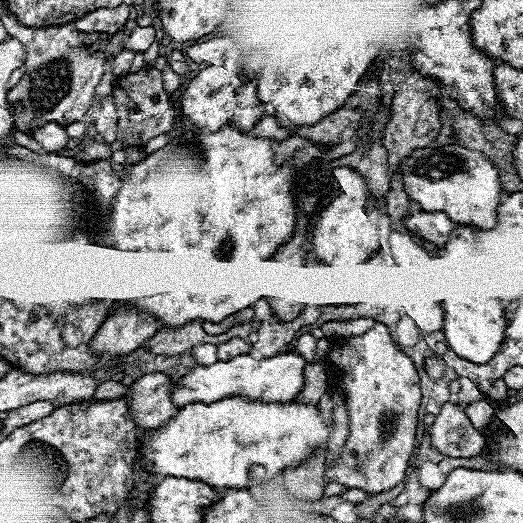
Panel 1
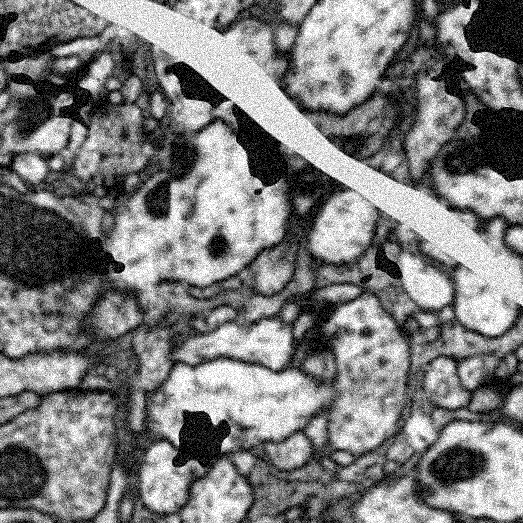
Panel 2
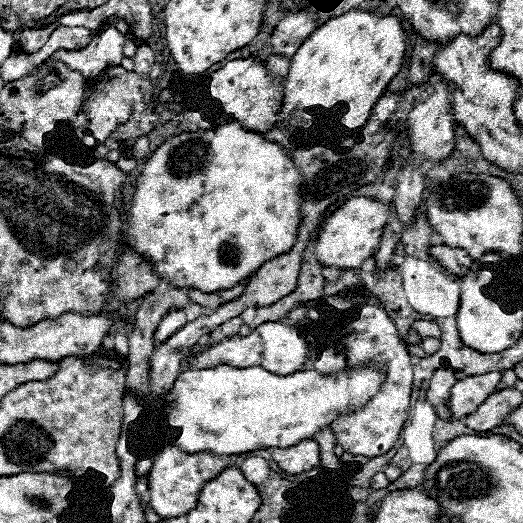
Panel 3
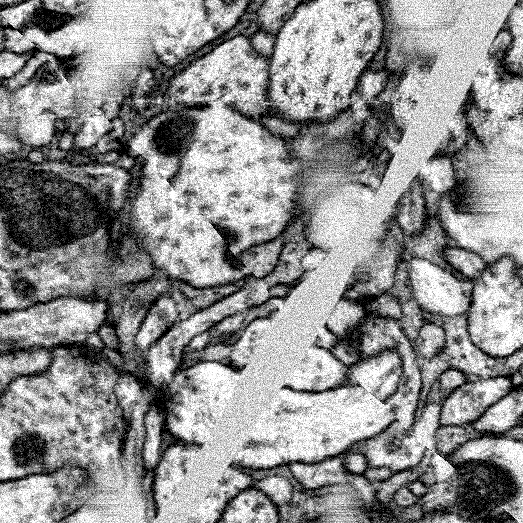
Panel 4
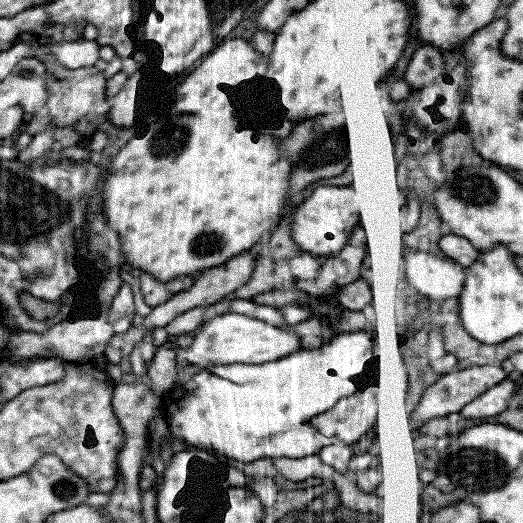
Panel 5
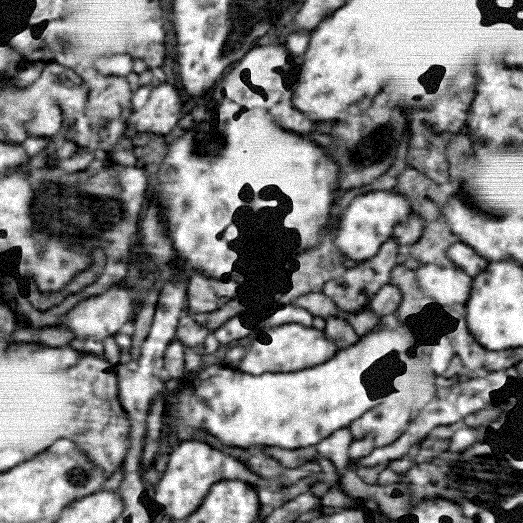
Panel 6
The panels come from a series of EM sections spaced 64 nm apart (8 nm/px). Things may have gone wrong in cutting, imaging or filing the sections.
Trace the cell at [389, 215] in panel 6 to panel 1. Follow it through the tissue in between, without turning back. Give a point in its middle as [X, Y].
[351, 228]

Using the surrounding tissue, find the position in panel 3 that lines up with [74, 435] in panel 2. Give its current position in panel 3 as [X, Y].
[84, 404]

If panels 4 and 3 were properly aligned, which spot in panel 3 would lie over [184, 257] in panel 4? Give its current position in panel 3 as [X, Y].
[190, 259]

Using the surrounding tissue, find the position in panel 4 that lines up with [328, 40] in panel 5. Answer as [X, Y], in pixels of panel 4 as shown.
[335, 31]

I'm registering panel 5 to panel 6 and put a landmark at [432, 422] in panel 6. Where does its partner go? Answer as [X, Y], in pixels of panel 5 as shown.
[427, 412]

